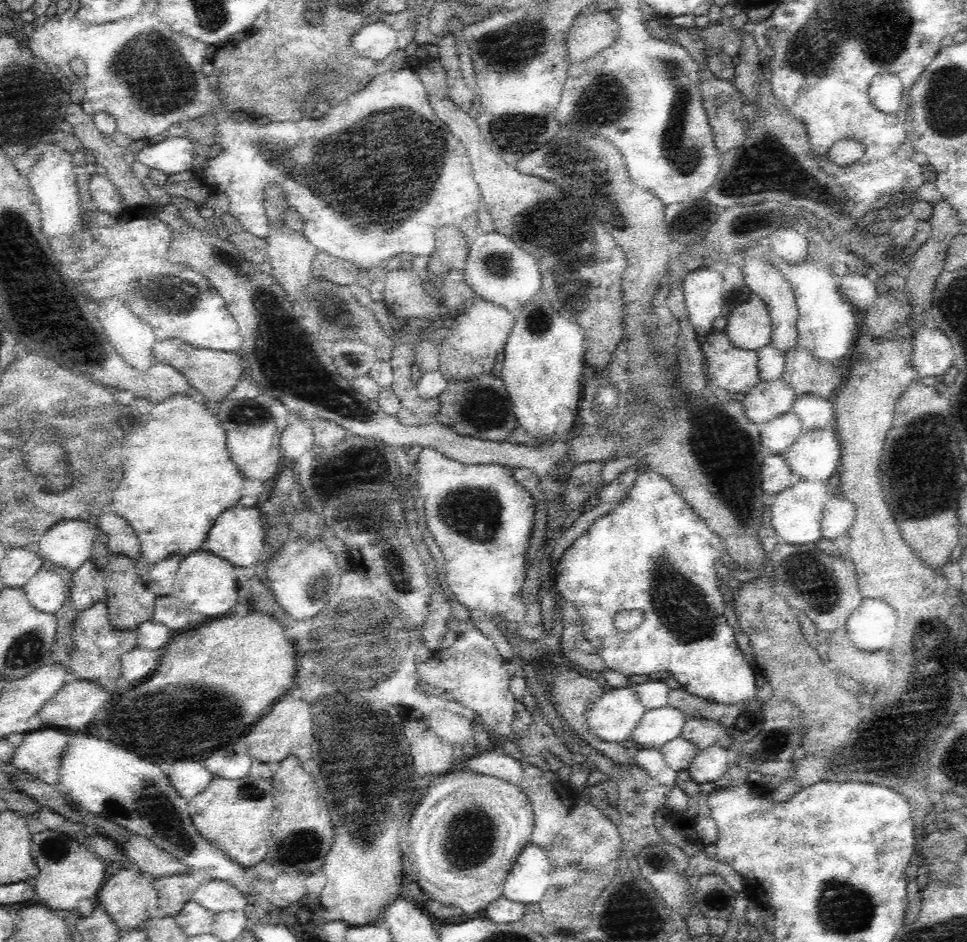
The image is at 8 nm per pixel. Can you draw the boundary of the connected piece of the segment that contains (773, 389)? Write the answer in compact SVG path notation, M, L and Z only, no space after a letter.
M772 379L753 386L745 393L742 405L750 422L761 427L772 418L790 411L796 399L794 389L786 381Z

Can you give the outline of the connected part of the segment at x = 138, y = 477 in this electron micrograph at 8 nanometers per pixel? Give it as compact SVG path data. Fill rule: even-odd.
M177 394L169 396L167 399L154 402L148 399L135 398L131 404L119 405L119 425L125 432L124 441L122 444L122 465L126 468L124 474L124 482L118 486L118 490L114 492L112 502L110 504L111 510L118 516L127 520L127 524L135 531L140 543L141 554L146 557L150 564L156 564L162 559L168 558L170 555L178 555L180 560L188 556L191 552L198 549L204 549L206 536L210 528L214 526L214 520L220 512L224 512L226 508L236 506L241 499L241 491L243 489L243 482L245 477L240 473L240 470L234 465L230 452L226 450L226 432L222 428L222 424L216 420L214 414L208 412L208 408L202 404L196 403L187 394Z

